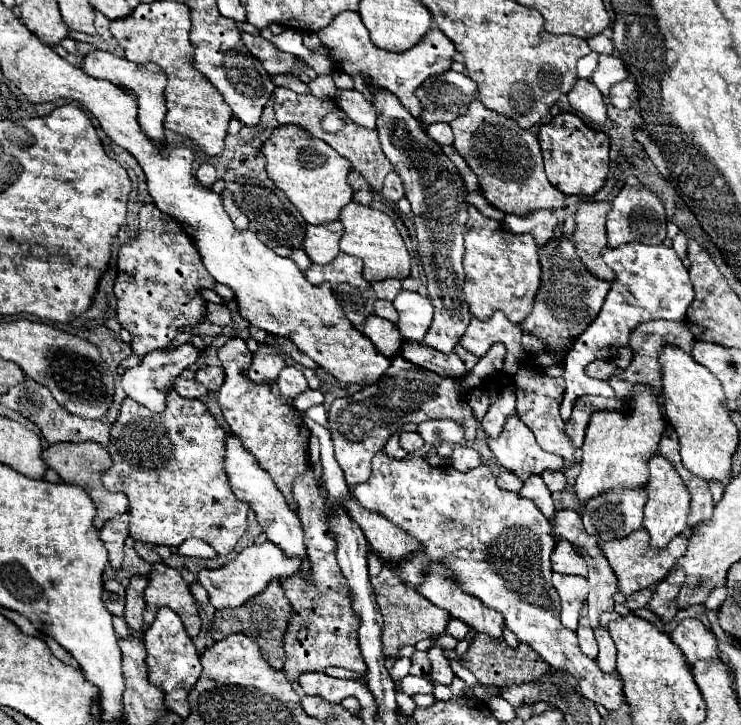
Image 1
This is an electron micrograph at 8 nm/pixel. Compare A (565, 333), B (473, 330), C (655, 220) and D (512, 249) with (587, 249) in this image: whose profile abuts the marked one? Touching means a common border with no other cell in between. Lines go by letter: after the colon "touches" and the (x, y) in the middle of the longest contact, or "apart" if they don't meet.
A: touches (585, 263)
B: apart
C: touches (605, 224)
D: apart

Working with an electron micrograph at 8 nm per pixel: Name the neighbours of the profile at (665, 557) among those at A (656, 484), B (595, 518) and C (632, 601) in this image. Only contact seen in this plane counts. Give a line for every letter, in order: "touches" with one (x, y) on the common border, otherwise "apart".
A: touches (666, 544)
B: touches (621, 537)
C: touches (634, 592)

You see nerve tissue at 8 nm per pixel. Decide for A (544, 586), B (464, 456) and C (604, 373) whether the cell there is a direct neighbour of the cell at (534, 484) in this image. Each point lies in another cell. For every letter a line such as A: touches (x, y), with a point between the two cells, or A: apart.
A: touches (535, 505)
B: apart
C: apart

